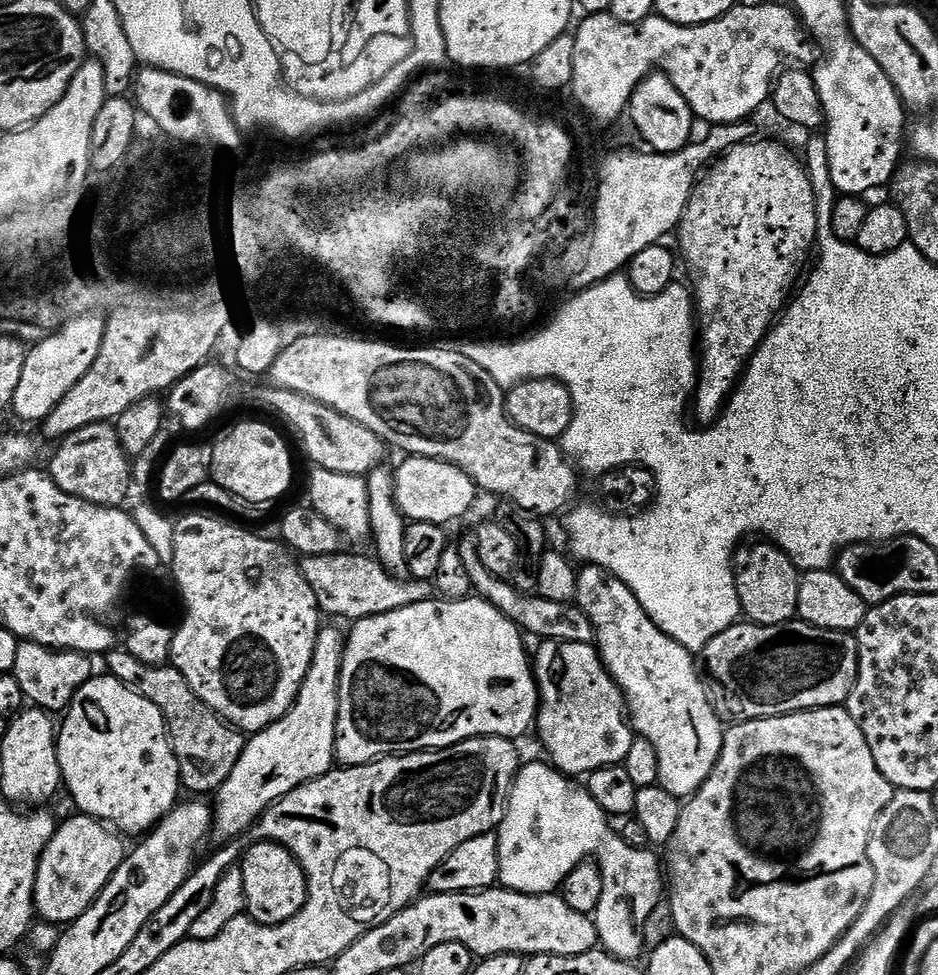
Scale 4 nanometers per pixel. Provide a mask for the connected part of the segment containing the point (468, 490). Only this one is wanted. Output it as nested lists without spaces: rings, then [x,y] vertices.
[[[408,456],[395,469],[396,501],[405,521],[416,524],[448,526],[451,520],[460,520],[472,508],[478,497],[476,483],[458,466],[428,456]]]

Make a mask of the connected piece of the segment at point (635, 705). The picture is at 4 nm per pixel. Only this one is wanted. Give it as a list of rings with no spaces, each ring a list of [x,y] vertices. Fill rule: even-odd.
[[[604,568],[579,569],[576,604],[594,626],[595,647],[624,694],[635,735],[650,742],[658,754],[659,786],[674,797],[691,797],[714,770],[726,731],[725,725],[720,725],[721,717],[710,699],[697,657],[666,635],[642,610],[635,594]]]

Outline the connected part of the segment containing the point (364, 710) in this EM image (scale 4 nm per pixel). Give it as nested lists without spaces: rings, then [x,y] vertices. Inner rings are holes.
[[[433,598],[390,614],[362,618],[351,628],[344,645],[336,723],[336,760],[341,765],[353,768],[385,756],[449,748],[475,736],[501,736],[516,742],[535,725],[540,694],[530,652],[524,649],[525,637],[490,602]]]

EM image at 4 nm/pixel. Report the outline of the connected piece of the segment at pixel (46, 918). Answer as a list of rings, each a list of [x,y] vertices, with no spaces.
[[[75,814],[56,829],[54,838],[40,855],[38,874],[34,882],[35,911],[41,921],[57,926],[67,926],[82,914],[102,894],[102,890],[114,878],[118,866],[122,866],[126,847],[121,837],[109,825],[93,816]]]

